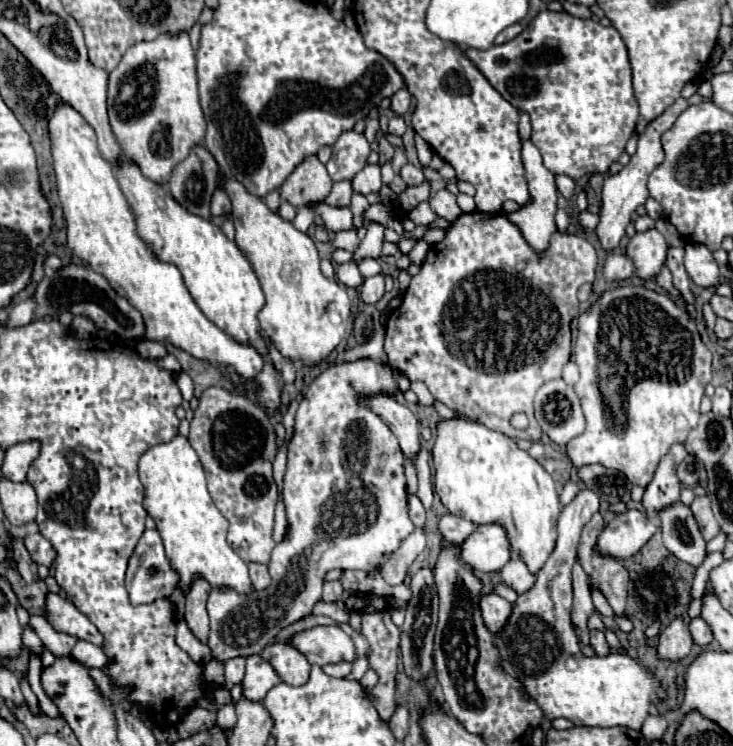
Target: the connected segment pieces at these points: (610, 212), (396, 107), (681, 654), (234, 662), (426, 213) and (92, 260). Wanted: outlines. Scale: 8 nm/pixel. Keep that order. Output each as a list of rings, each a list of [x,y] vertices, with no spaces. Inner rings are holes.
[[[678,98],[676,104],[672,104],[670,108],[664,110],[664,114],[660,114],[646,130],[644,134],[640,136],[638,140],[638,150],[636,154],[630,158],[630,162],[614,176],[608,176],[606,182],[604,182],[604,188],[602,188],[602,210],[600,210],[600,224],[596,228],[596,234],[600,238],[600,244],[604,250],[614,250],[618,244],[620,244],[620,238],[624,236],[624,230],[626,226],[630,224],[630,216],[632,212],[646,202],[648,198],[648,188],[646,188],[646,182],[648,182],[648,176],[664,162],[664,148],[662,148],[662,134],[666,130],[672,128],[672,124],[676,122],[676,118],[688,108],[688,100],[686,98]]]
[[[406,88],[398,90],[396,94],[392,94],[390,100],[392,100],[392,104],[390,104],[392,112],[396,112],[396,114],[406,114],[406,112],[410,110],[410,102],[412,102],[412,98],[410,98],[410,94],[408,94]]]
[[[678,616],[664,632],[660,632],[658,642],[658,656],[664,660],[682,660],[690,654],[694,646],[692,634],[688,630],[688,624],[682,616]]]
[[[236,656],[236,658],[230,658],[226,662],[226,688],[230,690],[236,682],[240,682],[244,678],[244,662],[246,658],[244,656]]]
[[[420,202],[414,210],[406,212],[406,218],[412,220],[418,226],[418,224],[430,224],[436,218],[436,214],[434,214],[434,210],[430,208],[428,202]]]
[[[68,104],[56,108],[50,118],[52,156],[58,182],[58,196],[68,224],[68,246],[94,272],[100,272],[120,296],[124,296],[144,318],[144,338],[168,342],[214,368],[234,368],[244,380],[254,380],[262,372],[264,358],[252,344],[236,342],[212,324],[196,306],[184,286],[180,270],[156,258],[150,244],[138,236],[136,214],[122,194],[112,164],[100,154],[94,128]]]

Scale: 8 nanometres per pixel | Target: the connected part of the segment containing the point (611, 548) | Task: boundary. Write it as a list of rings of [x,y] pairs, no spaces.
[[[628,510],[616,514],[598,536],[596,552],[616,560],[628,560],[640,552],[640,548],[654,536],[656,524],[652,524],[640,510]]]

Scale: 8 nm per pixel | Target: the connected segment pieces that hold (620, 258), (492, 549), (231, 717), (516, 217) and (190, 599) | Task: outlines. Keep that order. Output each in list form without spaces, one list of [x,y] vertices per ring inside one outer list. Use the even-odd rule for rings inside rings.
[[[610,252],[608,260],[604,264],[604,276],[610,282],[620,282],[626,280],[634,274],[634,262],[630,256],[626,256],[624,252]]]
[[[484,524],[462,544],[462,560],[480,572],[498,572],[510,560],[512,548],[504,526]]]
[[[224,704],[224,706],[220,706],[220,710],[218,710],[218,718],[216,718],[216,724],[218,724],[222,730],[232,730],[232,728],[236,726],[234,704]]]
[[[530,140],[522,142],[522,160],[524,160],[526,176],[528,176],[528,188],[532,192],[532,204],[522,206],[518,212],[508,214],[508,218],[522,230],[524,238],[528,240],[528,244],[532,244],[532,248],[536,252],[542,252],[544,248],[548,248],[548,240],[556,232],[556,222],[554,222],[554,212],[556,212],[556,184],[554,184],[554,174],[548,168],[544,168],[542,156],[540,156],[538,148]]]
[[[196,576],[192,580],[190,592],[186,596],[186,614],[184,614],[184,618],[190,626],[190,630],[202,642],[206,642],[206,638],[208,638],[208,614],[206,614],[208,592],[210,592],[210,584],[202,576]]]

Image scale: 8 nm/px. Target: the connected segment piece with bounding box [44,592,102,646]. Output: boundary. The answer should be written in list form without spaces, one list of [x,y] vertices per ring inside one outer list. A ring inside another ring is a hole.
[[[54,592],[46,594],[46,614],[44,616],[56,632],[78,636],[80,640],[92,642],[96,646],[102,644],[102,636],[92,626],[92,622],[82,612],[78,612],[72,602],[64,600],[62,596]]]

